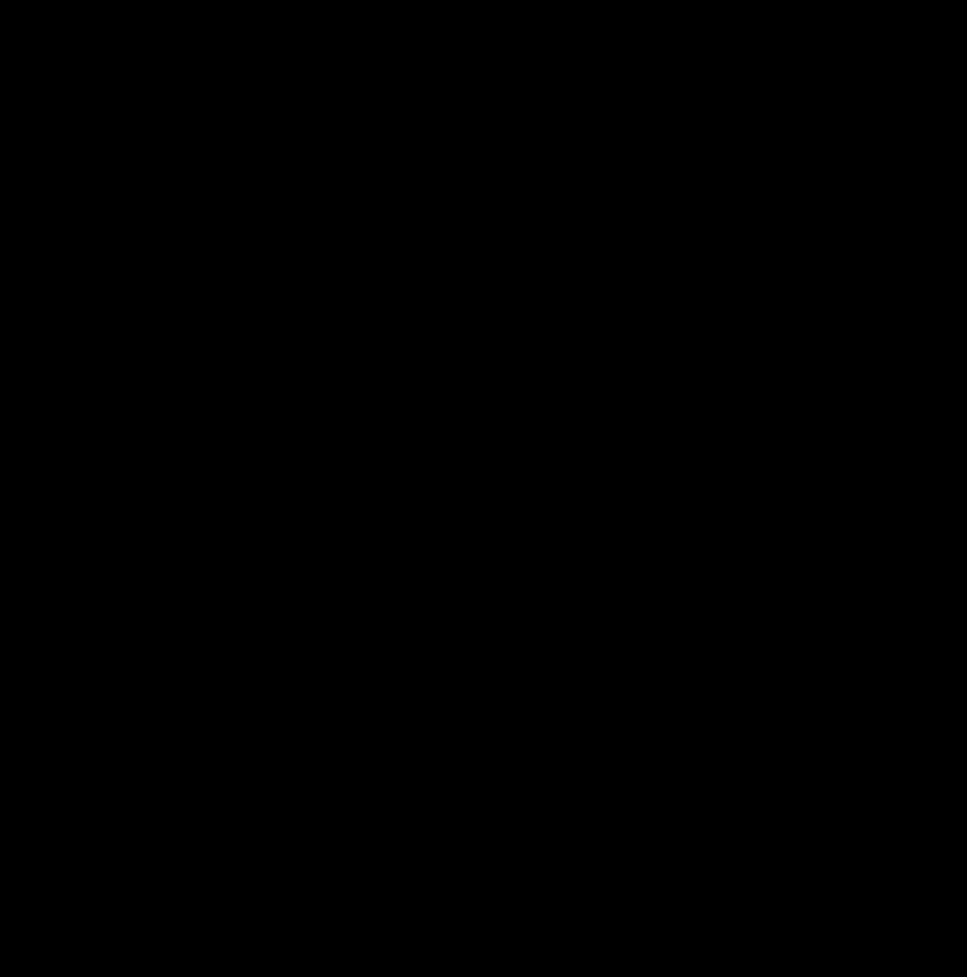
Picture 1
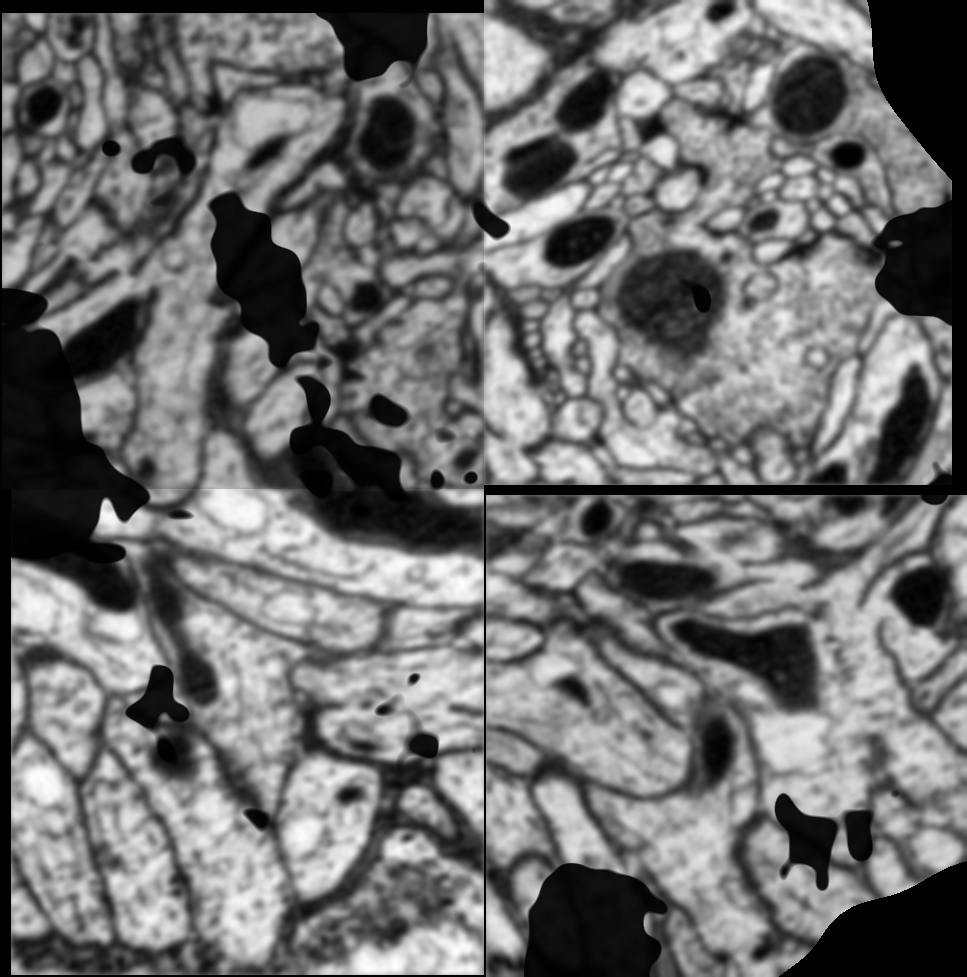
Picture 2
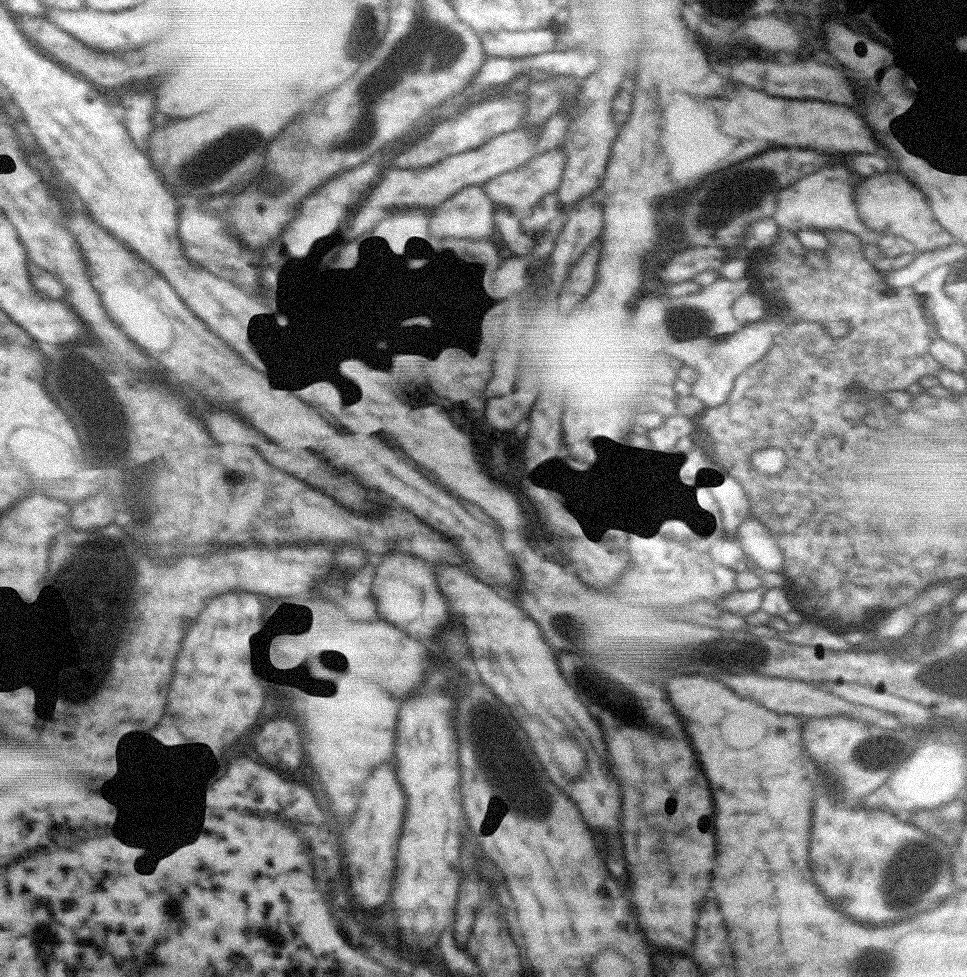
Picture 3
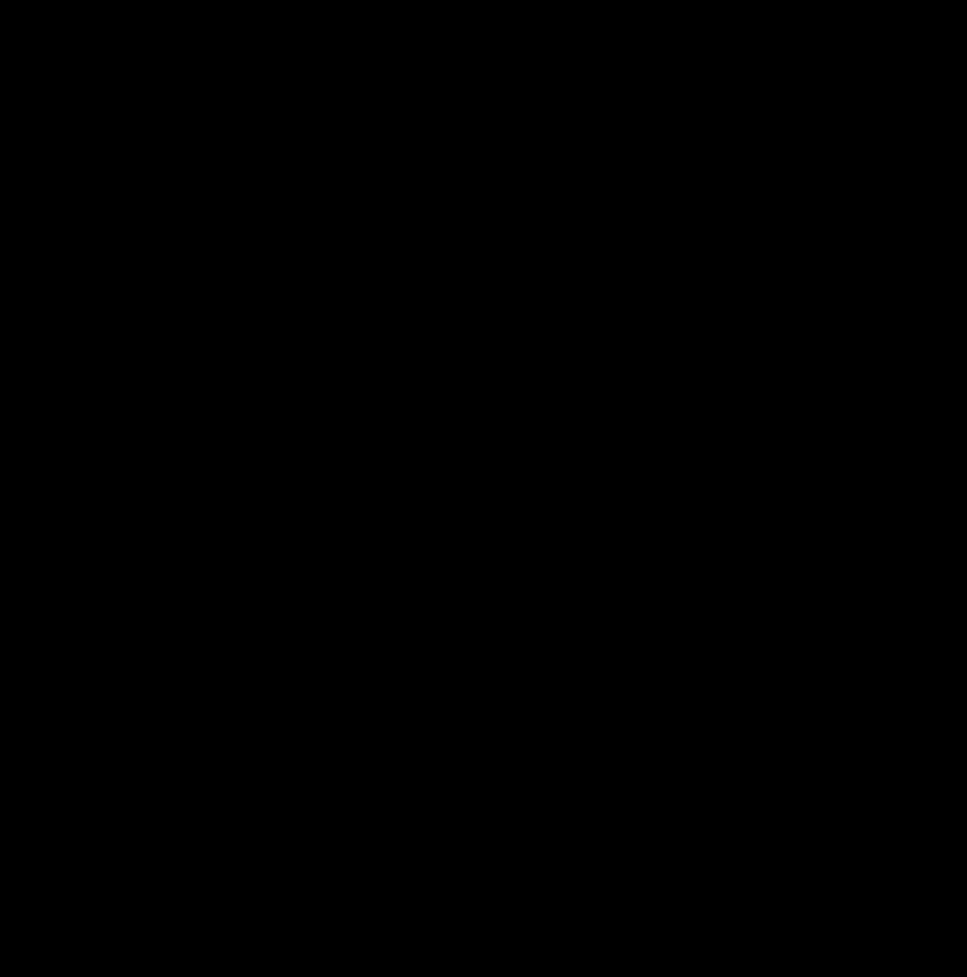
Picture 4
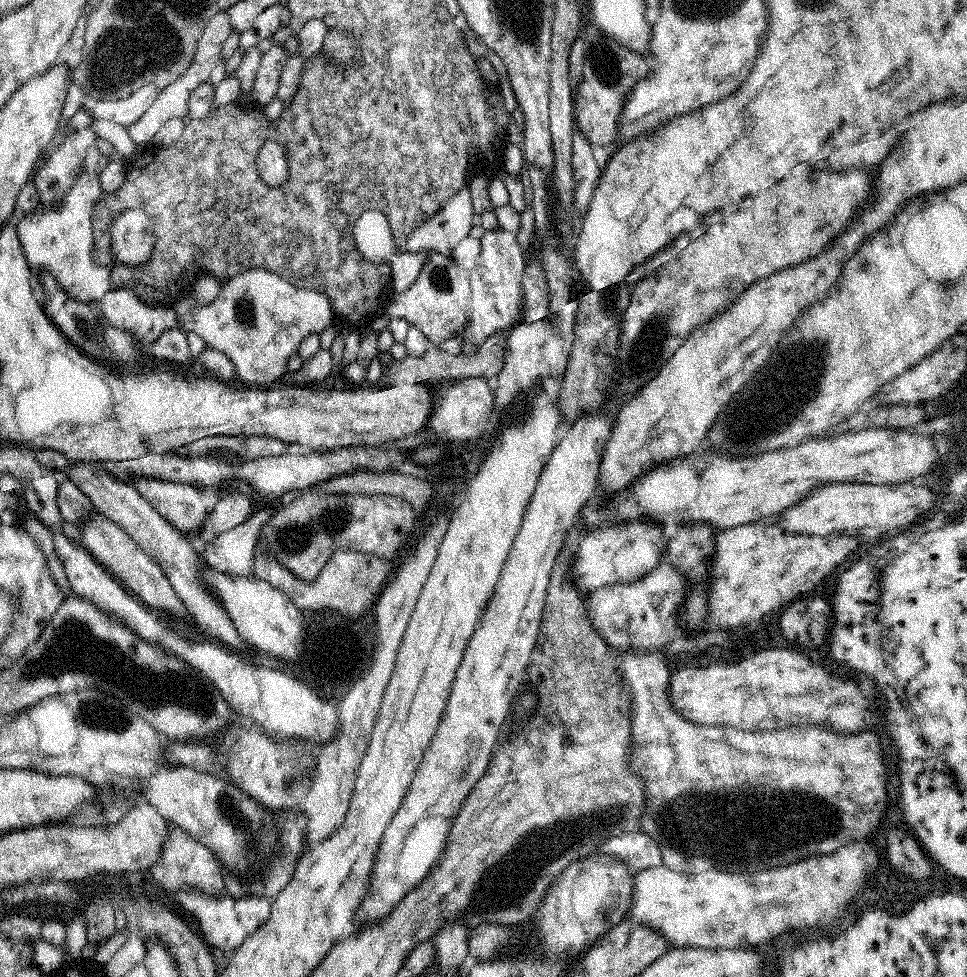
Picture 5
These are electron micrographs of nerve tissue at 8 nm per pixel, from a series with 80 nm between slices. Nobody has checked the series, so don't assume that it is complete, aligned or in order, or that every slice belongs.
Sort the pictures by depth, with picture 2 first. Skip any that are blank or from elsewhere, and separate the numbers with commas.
2, 3, 5

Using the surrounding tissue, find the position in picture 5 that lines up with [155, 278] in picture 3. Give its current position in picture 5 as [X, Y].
[375, 852]

